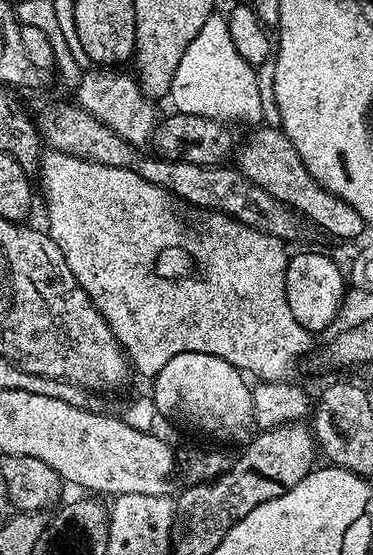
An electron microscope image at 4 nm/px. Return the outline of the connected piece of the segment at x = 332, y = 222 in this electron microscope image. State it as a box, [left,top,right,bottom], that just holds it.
[237,126,357,240]

